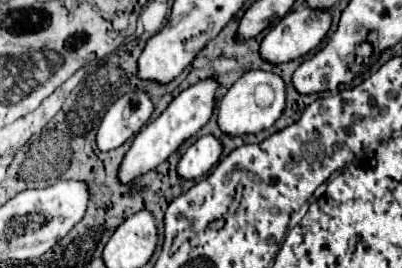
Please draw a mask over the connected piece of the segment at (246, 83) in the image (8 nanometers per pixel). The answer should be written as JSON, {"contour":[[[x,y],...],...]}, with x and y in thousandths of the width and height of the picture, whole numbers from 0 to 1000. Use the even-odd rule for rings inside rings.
{"contour":[[[617,265],[607,272],[577,325],[572,340],[552,362],[547,399],[542,399],[542,466],[557,496],[567,504],[607,504],[607,496],[642,496],[652,481],[667,481],[682,466],[682,451],[701,429],[711,392],[711,310],[697,280],[672,272],[672,265]],[[647,310],[667,310],[682,332],[682,369],[667,399],[642,392],[637,377],[637,325]]]}

